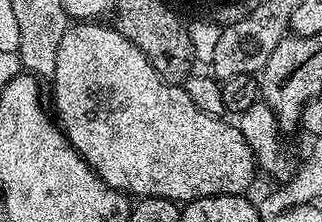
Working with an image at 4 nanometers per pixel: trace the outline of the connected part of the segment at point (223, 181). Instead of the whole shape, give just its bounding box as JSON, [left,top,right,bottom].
[53,21,257,205]

